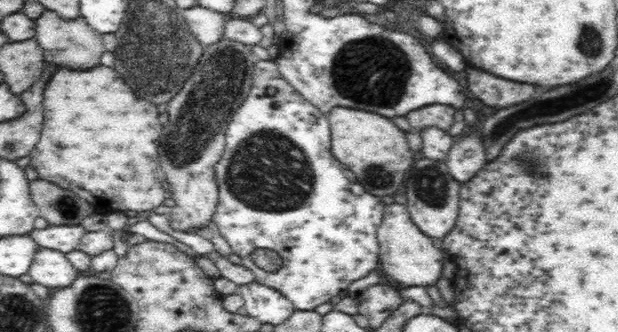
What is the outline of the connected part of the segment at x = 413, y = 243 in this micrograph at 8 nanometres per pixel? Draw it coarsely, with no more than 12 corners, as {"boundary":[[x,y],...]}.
{"boundary":[[404,204],[377,230],[388,278],[421,288],[442,276],[438,250]]}

